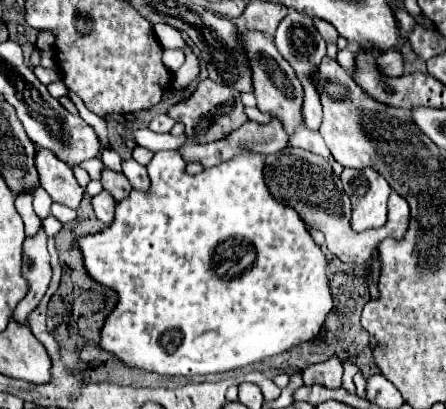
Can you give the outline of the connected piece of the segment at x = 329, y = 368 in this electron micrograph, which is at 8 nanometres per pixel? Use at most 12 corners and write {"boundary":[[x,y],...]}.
{"boundary":[[334,356],[302,372],[306,386],[342,386],[342,362]]}

